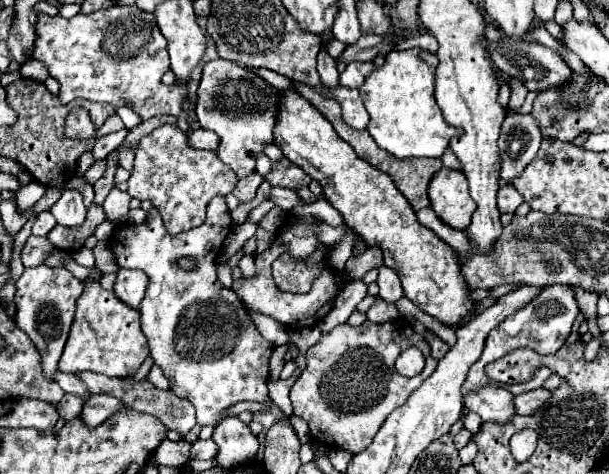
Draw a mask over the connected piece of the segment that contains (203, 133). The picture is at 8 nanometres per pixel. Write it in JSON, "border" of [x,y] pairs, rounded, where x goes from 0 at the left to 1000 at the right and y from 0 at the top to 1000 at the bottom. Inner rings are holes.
{"border":[[[327,270],[327,274],[317,274],[317,278],[307,287],[307,300],[310,300],[310,308],[317,308],[317,312],[353,316],[356,304],[360,304],[360,291],[356,291],[356,283],[350,283],[346,274]]]}

